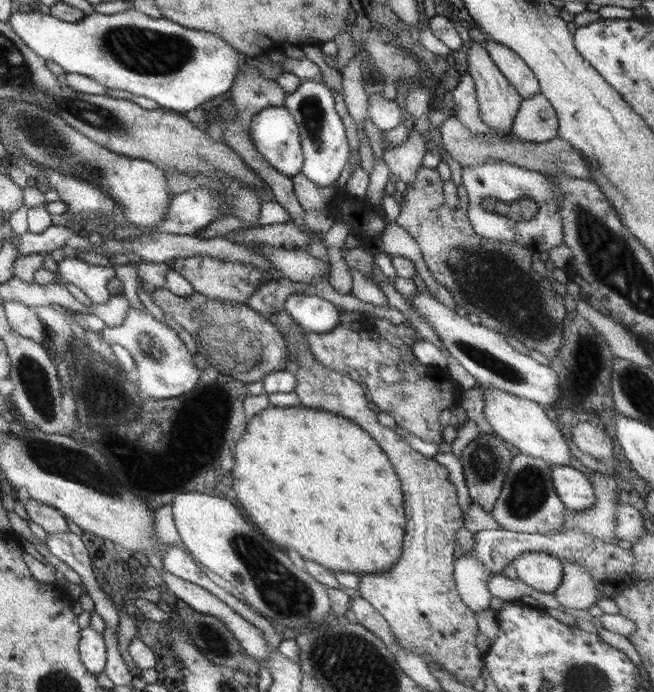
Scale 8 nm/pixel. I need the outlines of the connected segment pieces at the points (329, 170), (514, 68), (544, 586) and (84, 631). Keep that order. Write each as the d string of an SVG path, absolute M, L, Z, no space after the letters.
M302 81L296 92L285 98L283 107L299 126L300 148L303 152L301 173L318 186L334 186L348 161L350 145L342 118L335 108L333 92L324 83Z
M492 40L484 43L494 64L510 81L523 99L528 99L540 93L540 82L534 72L514 51Z
M524 552L516 557L513 567L518 578L542 593L554 593L564 576L563 561L548 552Z
M91 626L81 628L78 648L80 660L90 674L99 675L107 662L107 646L103 634L96 632Z

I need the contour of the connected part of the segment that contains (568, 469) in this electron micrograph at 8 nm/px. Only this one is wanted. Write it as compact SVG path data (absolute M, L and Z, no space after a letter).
M554 465L550 468L554 490L568 511L578 512L592 508L596 501L594 489L584 473L570 465Z

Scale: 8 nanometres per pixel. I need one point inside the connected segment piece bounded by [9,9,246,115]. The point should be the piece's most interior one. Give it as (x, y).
(180, 68)

